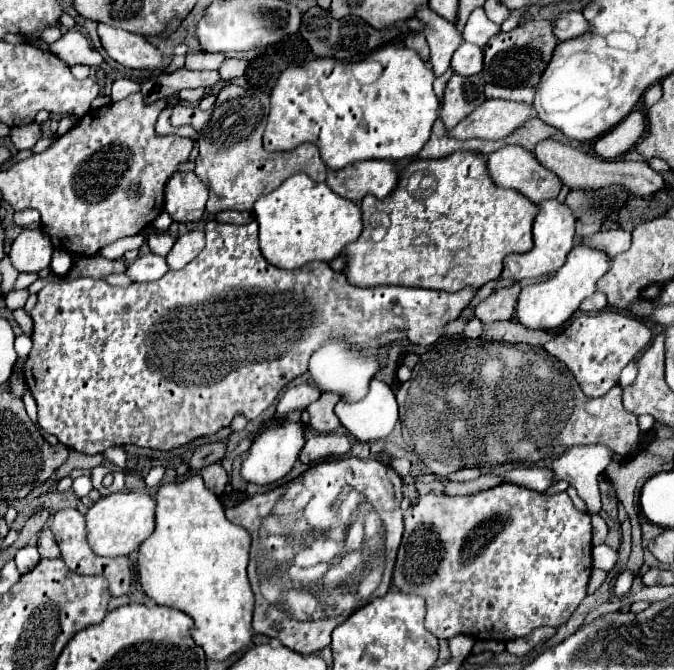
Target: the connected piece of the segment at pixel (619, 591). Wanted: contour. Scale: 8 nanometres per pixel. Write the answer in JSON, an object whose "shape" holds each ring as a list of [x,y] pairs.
{"shape":[[[622,571],[622,573],[618,575],[618,579],[616,579],[616,585],[614,585],[614,595],[618,595],[618,597],[624,597],[624,595],[630,591],[632,579],[634,579],[632,571]]]}

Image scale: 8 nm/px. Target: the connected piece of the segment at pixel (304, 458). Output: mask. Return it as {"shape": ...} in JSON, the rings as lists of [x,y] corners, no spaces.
{"shape":[[[330,433],[330,435],[312,435],[306,439],[306,445],[300,453],[302,463],[314,463],[326,457],[346,455],[350,449],[350,441],[346,435]]]}

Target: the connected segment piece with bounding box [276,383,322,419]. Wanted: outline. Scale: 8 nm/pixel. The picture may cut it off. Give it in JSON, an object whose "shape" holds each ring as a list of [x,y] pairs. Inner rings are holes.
{"shape":[[[302,383],[302,385],[296,385],[296,387],[288,387],[286,393],[282,395],[280,403],[278,403],[276,419],[284,419],[290,411],[306,409],[320,395],[322,395],[322,391],[316,385],[310,385],[310,383]]]}

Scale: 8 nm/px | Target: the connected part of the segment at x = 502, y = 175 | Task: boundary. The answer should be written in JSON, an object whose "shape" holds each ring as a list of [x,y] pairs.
{"shape":[[[508,145],[504,149],[498,149],[496,153],[490,153],[488,155],[488,171],[490,171],[490,177],[500,187],[516,189],[522,195],[526,195],[532,203],[542,203],[542,201],[548,201],[548,199],[556,199],[562,191],[562,181],[556,177],[556,173],[552,173],[544,165],[540,165],[536,161],[536,157],[520,145]]]}

